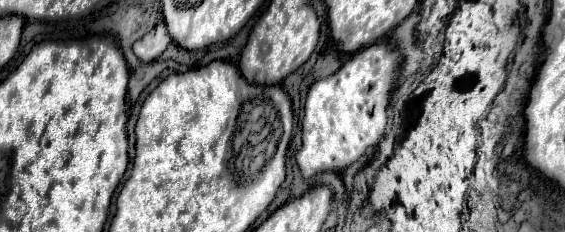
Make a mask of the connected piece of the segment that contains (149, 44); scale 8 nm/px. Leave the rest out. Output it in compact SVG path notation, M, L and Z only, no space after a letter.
M158 23L154 29L150 29L142 39L138 39L134 43L134 53L142 63L152 63L154 59L158 59L166 47L170 45L170 35L166 31L164 23Z

